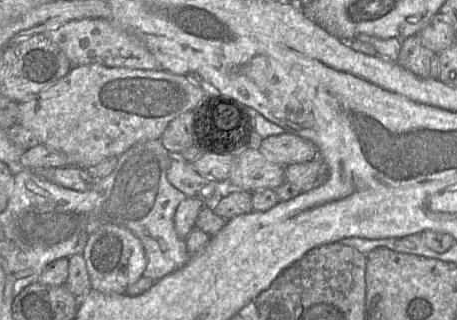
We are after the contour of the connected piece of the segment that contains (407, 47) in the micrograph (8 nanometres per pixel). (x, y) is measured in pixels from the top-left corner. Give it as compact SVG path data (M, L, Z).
M419 34L403 38L397 64L420 78L438 79L439 53L425 47Z

